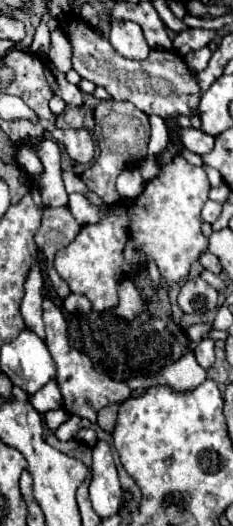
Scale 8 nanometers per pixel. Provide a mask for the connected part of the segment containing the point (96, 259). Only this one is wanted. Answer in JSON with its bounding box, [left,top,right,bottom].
[55,156,209,312]

